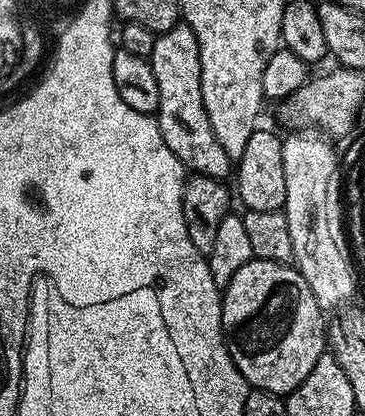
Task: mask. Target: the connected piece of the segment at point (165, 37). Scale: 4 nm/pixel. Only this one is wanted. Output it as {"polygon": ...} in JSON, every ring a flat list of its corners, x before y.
{"polygon":[[177,24,161,31,154,39,152,56,148,61,152,72,156,72,156,84,160,88,156,121,164,136,164,144,172,148,183,167,195,173,209,174,219,180,229,179,232,160,214,139,212,124,204,108,204,96,200,88,200,48,196,32,192,32,192,28,185,24]]}

